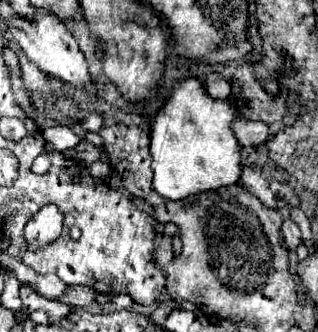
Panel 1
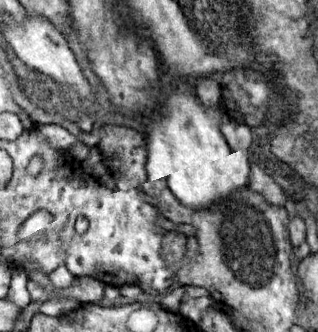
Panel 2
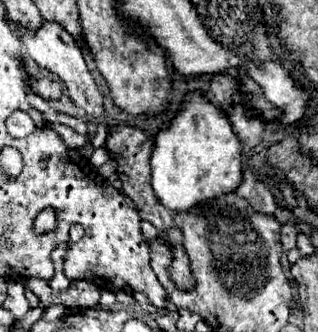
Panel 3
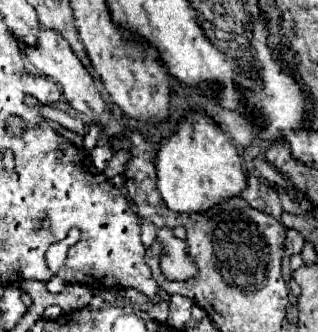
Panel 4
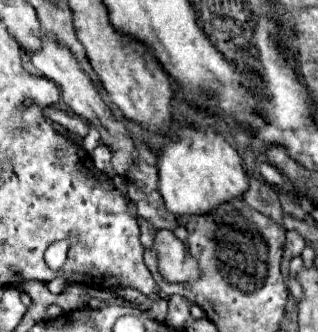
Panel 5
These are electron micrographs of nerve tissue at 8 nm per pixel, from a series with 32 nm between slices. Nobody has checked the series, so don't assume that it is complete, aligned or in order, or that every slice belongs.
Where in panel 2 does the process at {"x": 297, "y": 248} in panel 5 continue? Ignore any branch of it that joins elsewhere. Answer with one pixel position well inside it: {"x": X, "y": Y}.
{"x": 297, "y": 225}

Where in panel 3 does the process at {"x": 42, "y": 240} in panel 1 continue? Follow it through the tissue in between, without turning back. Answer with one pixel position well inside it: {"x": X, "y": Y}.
{"x": 46, "y": 223}

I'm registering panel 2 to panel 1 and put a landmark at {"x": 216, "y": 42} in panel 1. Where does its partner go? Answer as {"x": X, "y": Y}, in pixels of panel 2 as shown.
{"x": 203, "y": 49}

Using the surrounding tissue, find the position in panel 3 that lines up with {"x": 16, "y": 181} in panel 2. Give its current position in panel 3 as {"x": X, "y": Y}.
{"x": 25, "y": 176}

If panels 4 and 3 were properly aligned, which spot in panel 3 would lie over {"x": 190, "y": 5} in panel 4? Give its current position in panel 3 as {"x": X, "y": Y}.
{"x": 194, "y": 6}

